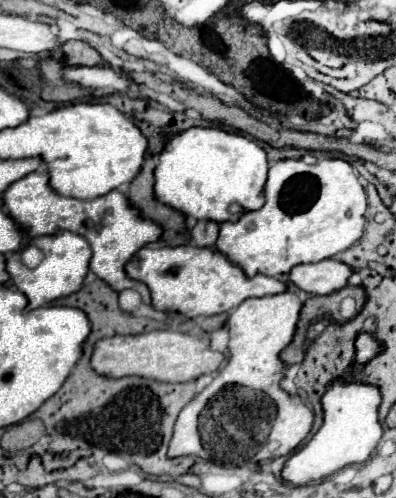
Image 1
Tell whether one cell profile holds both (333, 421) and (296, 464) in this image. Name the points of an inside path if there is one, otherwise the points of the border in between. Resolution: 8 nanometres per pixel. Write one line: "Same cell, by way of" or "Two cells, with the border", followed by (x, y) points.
Same cell, by way of (321, 447)

